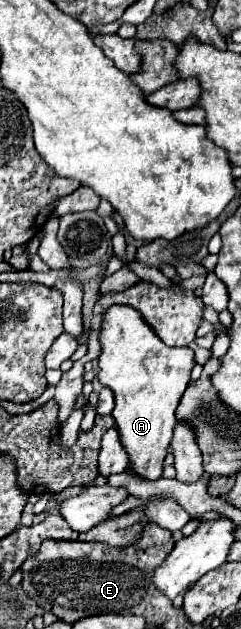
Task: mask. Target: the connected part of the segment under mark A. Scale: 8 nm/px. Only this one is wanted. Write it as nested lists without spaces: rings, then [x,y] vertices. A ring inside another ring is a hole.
[[[113,305],[111,311],[105,311],[103,315],[103,329],[101,329],[101,357],[97,361],[97,379],[101,385],[109,387],[115,395],[115,409],[113,409],[113,419],[115,419],[115,429],[119,431],[121,445],[129,455],[129,467],[133,473],[141,479],[161,479],[163,475],[163,459],[167,455],[167,447],[173,437],[173,427],[175,427],[175,409],[179,405],[179,399],[183,391],[189,385],[191,377],[191,367],[195,363],[193,351],[189,347],[167,347],[157,339],[153,329],[145,325],[141,315],[133,311],[131,307],[125,305]]]

